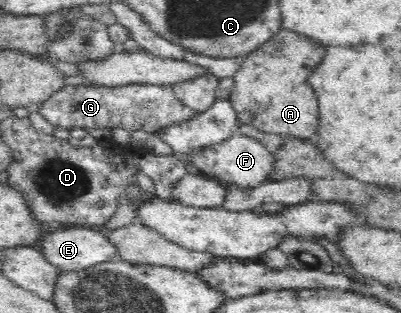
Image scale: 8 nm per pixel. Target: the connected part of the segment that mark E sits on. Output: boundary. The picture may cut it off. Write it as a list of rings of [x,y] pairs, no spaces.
[[[85,226],[45,231],[36,246],[42,256],[45,257],[45,260],[53,265],[55,270],[63,273],[80,271],[83,268],[89,268],[99,263],[118,260],[118,253],[107,239],[107,235]]]

